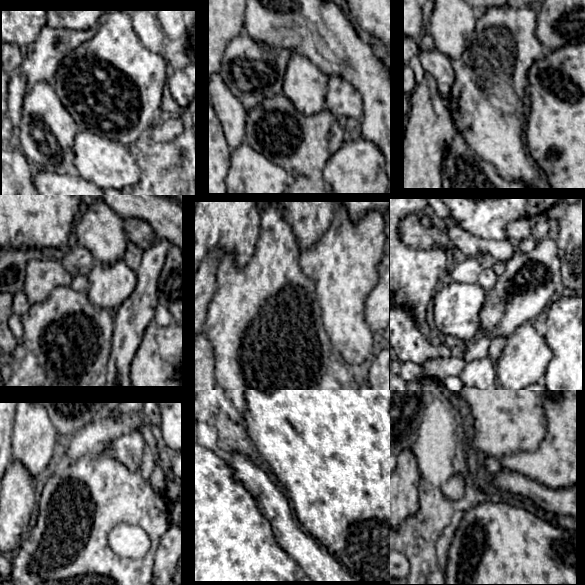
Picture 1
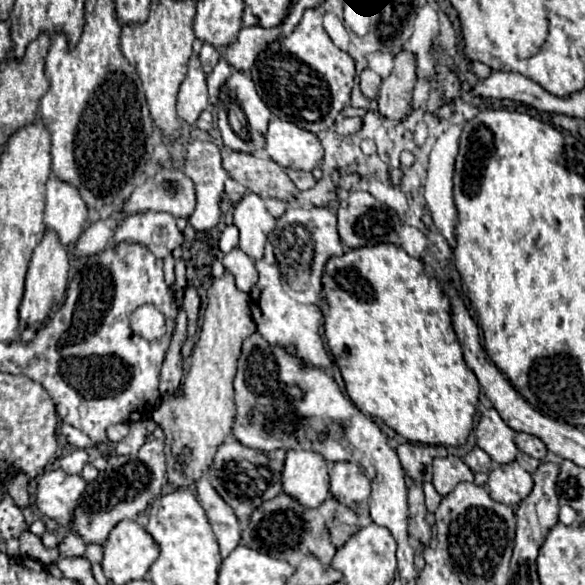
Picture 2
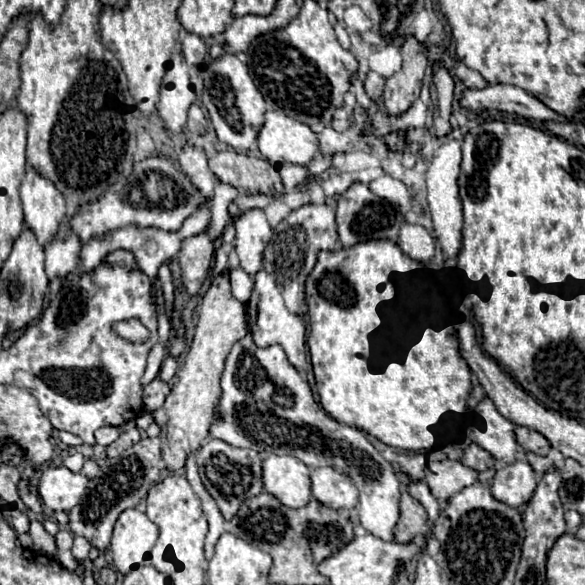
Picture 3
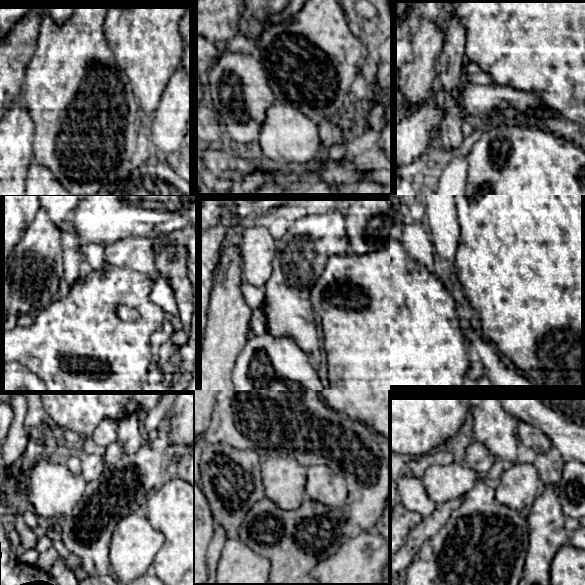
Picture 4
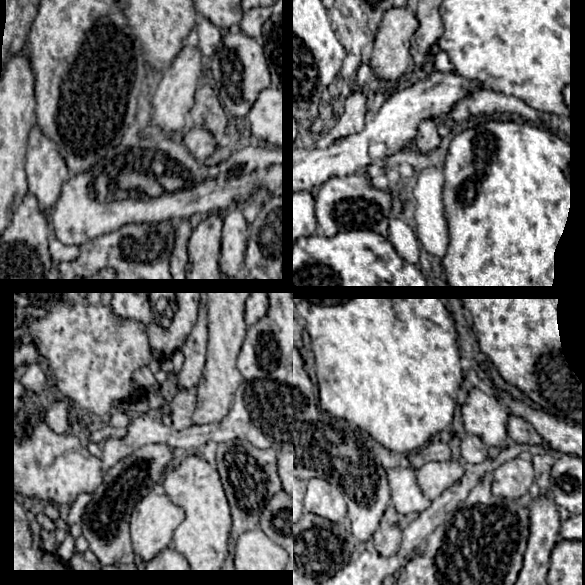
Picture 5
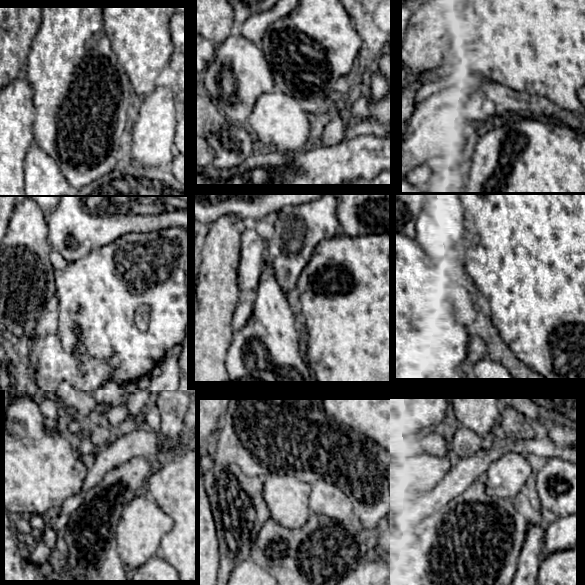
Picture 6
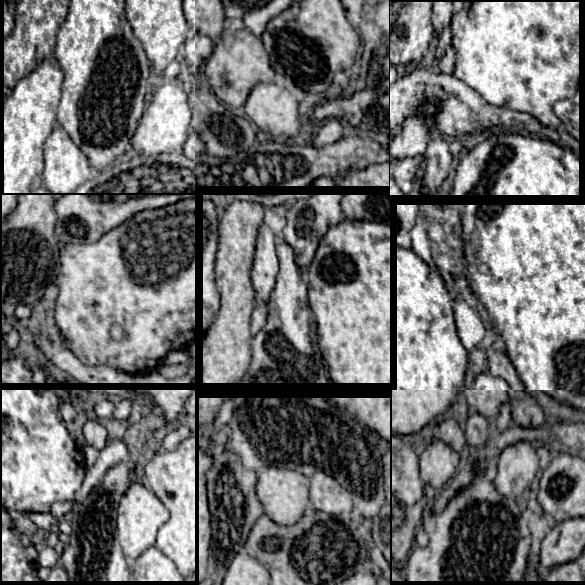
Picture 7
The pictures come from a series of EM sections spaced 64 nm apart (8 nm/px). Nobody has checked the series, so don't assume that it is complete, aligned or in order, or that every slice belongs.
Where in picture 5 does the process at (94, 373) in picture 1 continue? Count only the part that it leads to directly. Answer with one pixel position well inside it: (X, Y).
(472, 559)

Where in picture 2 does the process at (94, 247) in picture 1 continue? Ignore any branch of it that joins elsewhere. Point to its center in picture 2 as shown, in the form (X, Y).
(495, 437)

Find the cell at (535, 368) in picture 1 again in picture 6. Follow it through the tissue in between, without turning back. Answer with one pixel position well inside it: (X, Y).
(140, 532)

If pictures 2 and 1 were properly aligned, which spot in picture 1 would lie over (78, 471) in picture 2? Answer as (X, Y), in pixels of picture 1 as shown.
(472, 276)

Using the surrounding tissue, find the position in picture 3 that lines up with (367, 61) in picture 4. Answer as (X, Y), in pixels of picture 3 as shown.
(357, 69)

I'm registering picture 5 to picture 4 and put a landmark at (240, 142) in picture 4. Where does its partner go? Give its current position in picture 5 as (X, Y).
(234, 126)

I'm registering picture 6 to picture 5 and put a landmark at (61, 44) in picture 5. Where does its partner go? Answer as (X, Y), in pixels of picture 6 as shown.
(56, 81)

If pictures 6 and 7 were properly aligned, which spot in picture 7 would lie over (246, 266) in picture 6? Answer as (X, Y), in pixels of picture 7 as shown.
(262, 257)

